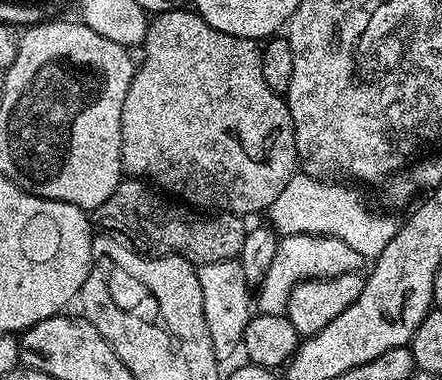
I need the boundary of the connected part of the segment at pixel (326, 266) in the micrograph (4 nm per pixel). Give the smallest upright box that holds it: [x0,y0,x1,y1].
[258,235,365,315]

